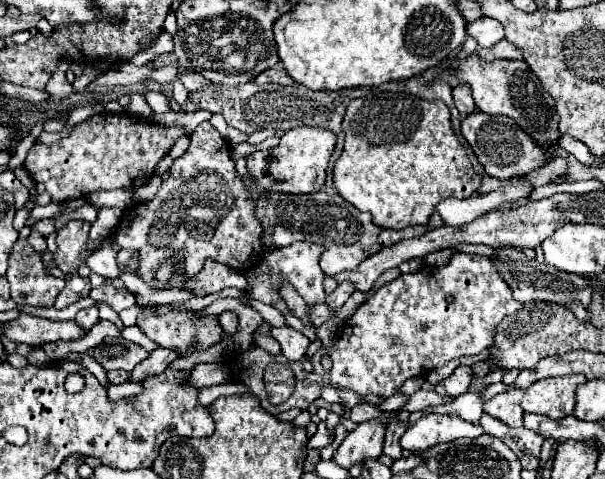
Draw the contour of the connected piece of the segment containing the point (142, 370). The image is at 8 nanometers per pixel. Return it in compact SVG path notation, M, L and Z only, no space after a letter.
M155 349L147 361L139 363L135 369L133 369L133 375L131 375L131 381L143 381L143 377L149 377L149 375L155 375L155 373L161 373L163 369L167 369L167 365L171 361L175 361L177 357L181 357L179 351L175 349Z

